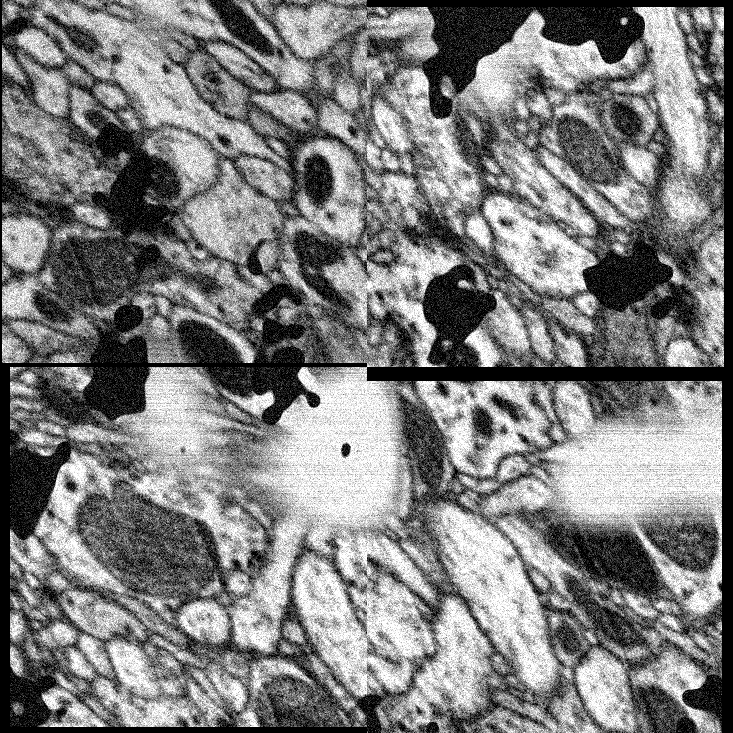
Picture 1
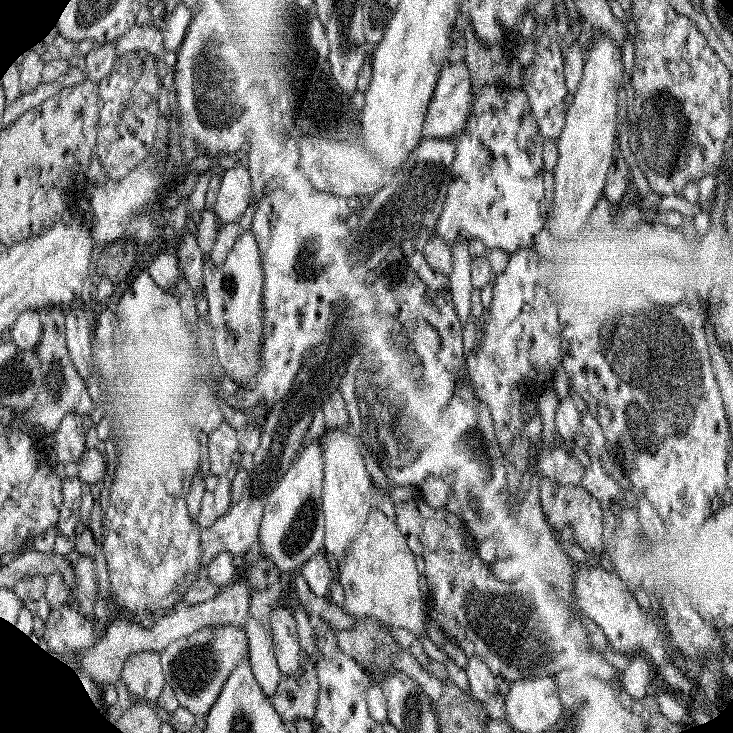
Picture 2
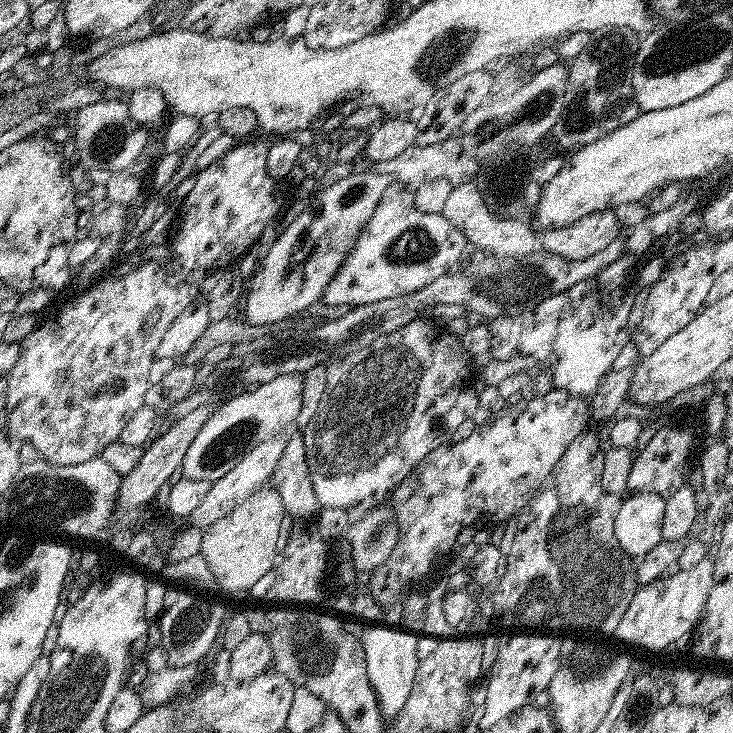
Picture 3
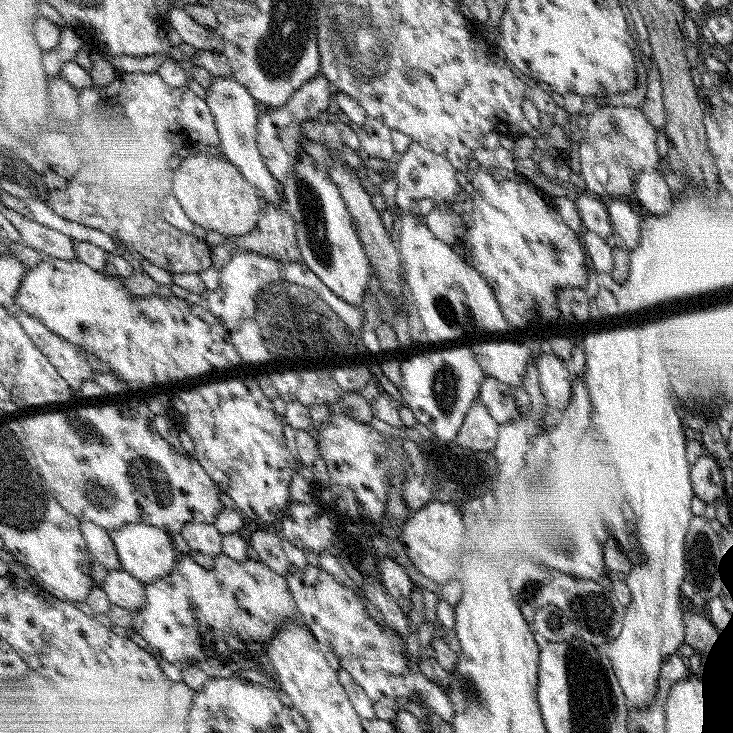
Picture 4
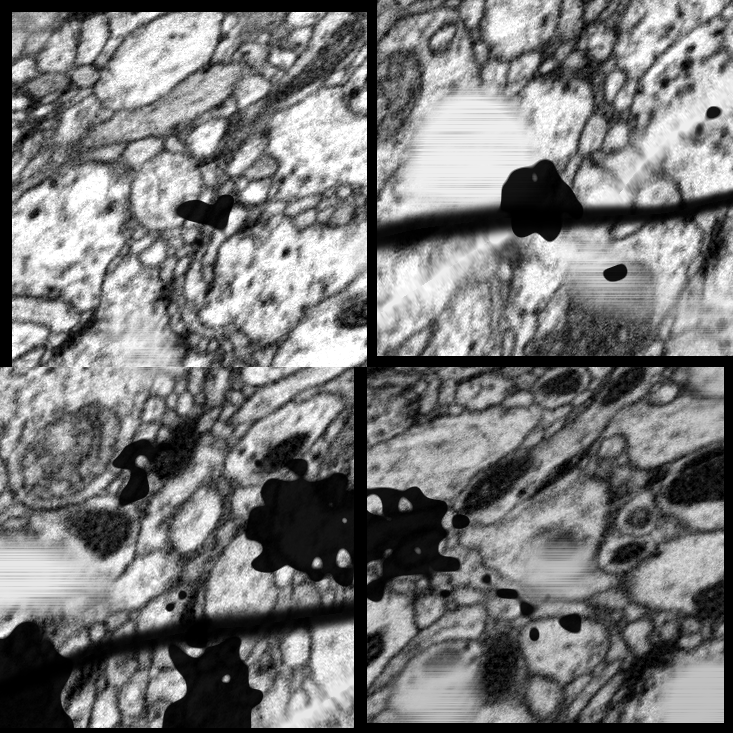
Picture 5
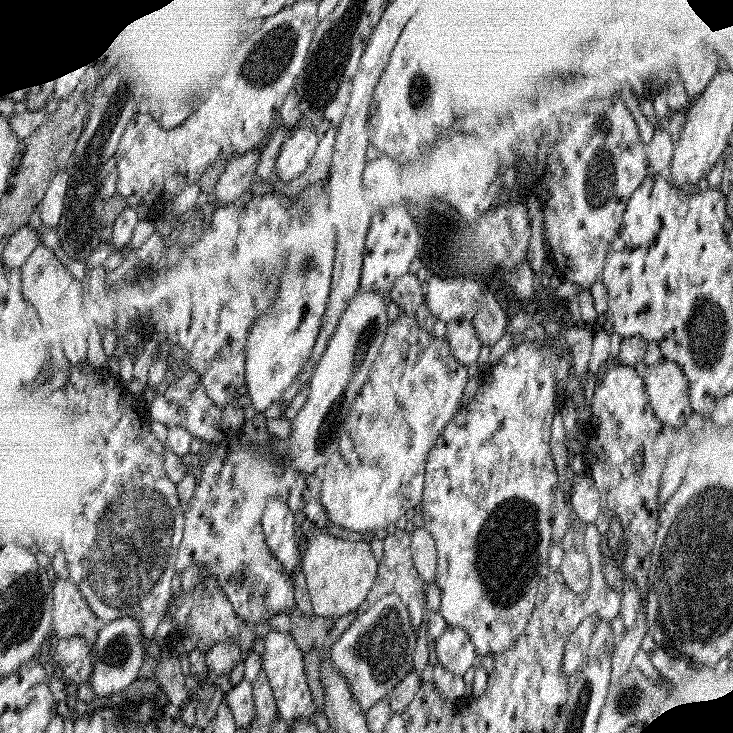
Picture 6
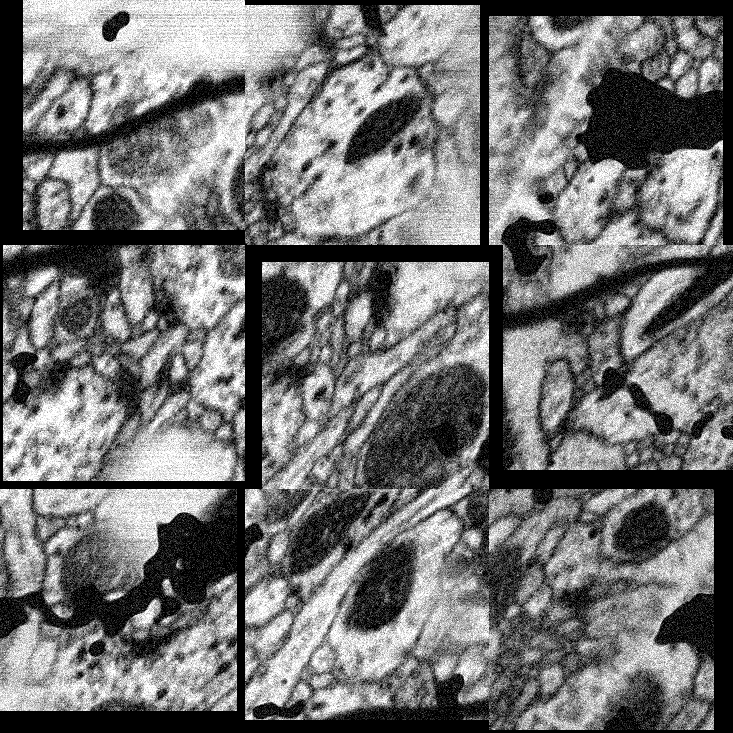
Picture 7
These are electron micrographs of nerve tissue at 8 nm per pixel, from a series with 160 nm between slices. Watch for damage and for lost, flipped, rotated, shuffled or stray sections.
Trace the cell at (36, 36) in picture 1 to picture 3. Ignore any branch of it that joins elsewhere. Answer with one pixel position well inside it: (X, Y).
(127, 709)

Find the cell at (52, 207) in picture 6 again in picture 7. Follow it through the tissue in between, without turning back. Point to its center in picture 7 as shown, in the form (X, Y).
(502, 529)

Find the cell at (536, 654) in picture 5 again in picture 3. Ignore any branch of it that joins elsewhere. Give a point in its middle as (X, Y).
(582, 241)

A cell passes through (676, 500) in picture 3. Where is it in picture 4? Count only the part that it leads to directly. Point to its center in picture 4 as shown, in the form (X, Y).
(124, 591)

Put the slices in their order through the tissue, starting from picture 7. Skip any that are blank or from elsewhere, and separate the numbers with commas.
7, 6, 5, 4, 3, 2, 1

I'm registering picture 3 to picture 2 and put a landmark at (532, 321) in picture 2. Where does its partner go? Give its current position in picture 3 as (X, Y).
(516, 464)

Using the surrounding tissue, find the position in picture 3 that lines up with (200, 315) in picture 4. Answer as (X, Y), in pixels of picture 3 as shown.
(366, 526)

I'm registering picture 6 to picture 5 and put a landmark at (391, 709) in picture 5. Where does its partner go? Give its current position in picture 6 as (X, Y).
(355, 303)

